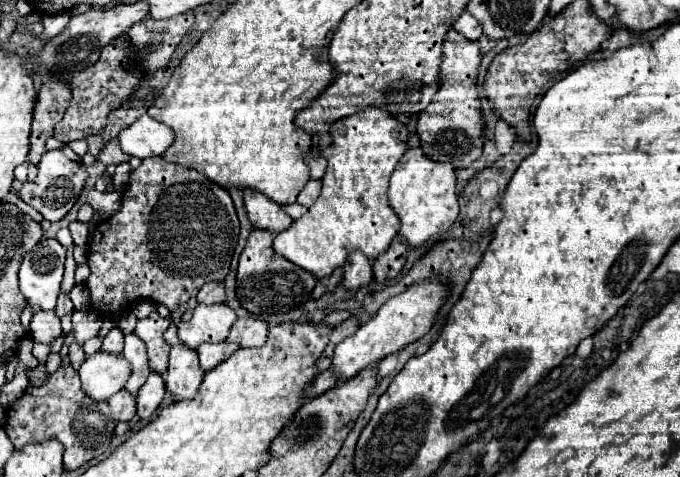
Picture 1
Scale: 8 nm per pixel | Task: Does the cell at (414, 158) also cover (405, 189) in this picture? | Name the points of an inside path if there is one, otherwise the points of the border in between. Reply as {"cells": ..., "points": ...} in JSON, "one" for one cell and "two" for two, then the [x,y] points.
{"cells":"one","points":[[408,173]]}

